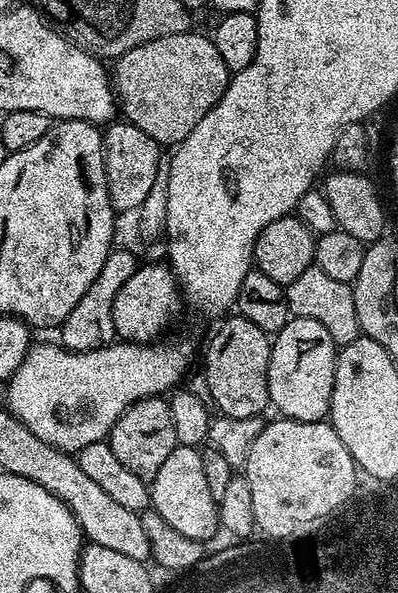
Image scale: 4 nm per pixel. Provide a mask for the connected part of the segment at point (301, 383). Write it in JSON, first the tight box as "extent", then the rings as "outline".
{"extent":[268,317,339,422],"outline":[[[292,317],[273,336],[268,361],[268,393],[270,407],[281,418],[296,421],[323,422],[329,416],[332,389],[336,377],[339,348],[332,341],[332,333],[311,319]]]}

